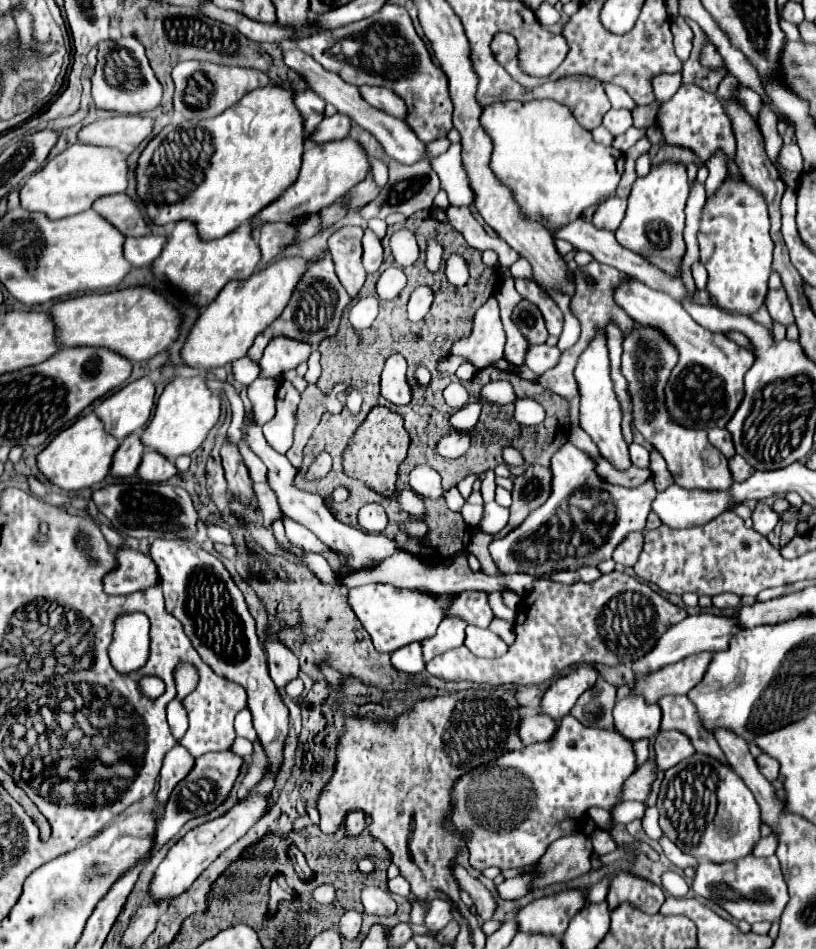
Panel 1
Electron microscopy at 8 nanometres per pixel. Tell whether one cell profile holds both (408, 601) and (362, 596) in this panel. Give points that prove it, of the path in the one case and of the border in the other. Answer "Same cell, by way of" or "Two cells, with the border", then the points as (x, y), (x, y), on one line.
Same cell, by way of (385, 610)

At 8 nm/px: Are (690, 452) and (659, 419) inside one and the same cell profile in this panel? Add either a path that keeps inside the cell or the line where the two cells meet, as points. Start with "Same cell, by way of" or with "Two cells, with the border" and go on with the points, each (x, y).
Same cell, by way of (683, 436), (669, 428)

